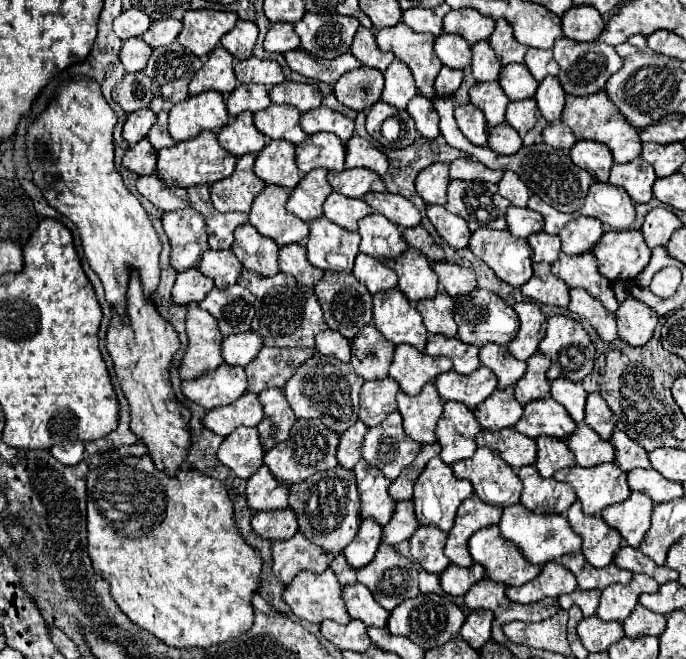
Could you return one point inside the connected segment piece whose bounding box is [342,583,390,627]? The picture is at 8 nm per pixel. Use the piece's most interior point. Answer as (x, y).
(361, 605)

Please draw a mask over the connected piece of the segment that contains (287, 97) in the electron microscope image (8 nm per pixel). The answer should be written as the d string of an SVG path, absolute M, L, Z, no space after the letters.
M284 81L280 85L274 85L270 89L270 99L276 105L292 105L298 111L306 113L310 109L320 107L322 93L318 85L314 83L294 83L294 81Z

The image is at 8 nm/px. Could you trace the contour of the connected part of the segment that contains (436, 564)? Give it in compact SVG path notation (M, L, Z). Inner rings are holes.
M418 527L410 539L410 553L412 557L428 571L440 575L448 565L448 557L444 555L448 533L440 531L438 527Z

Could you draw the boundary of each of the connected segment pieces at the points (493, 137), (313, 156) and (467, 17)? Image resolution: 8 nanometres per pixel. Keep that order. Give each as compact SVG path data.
M502 123L488 133L488 147L500 155L512 155L522 147L522 139L508 123Z
M314 133L304 143L296 145L296 165L300 173L308 173L316 167L342 171L344 157L344 143L332 133Z
M458 9L458 11L450 11L444 17L444 31L446 33L456 33L460 37L464 37L470 45L484 41L492 35L494 31L494 21L480 15L476 9Z

